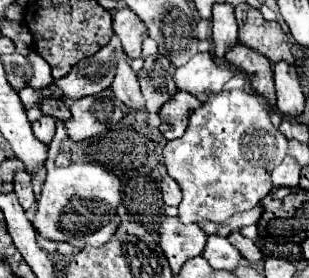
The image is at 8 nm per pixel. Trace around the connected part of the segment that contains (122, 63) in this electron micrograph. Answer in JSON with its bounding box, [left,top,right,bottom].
[110,48,142,110]

